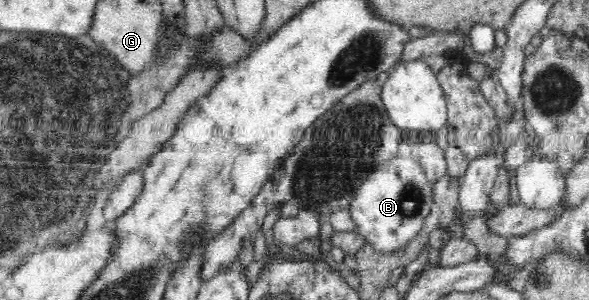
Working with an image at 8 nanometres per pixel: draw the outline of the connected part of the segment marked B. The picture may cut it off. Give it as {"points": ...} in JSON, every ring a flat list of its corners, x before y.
{"points":[[397,157,392,161,385,161,371,176,363,181,355,199,351,201,349,213,357,226,356,232,364,237,365,243,375,245,379,250,391,252,408,245,411,240,417,238,418,233,423,229,425,217,430,214,434,200,432,196,433,188,434,182,427,178,424,170,415,160]]}

